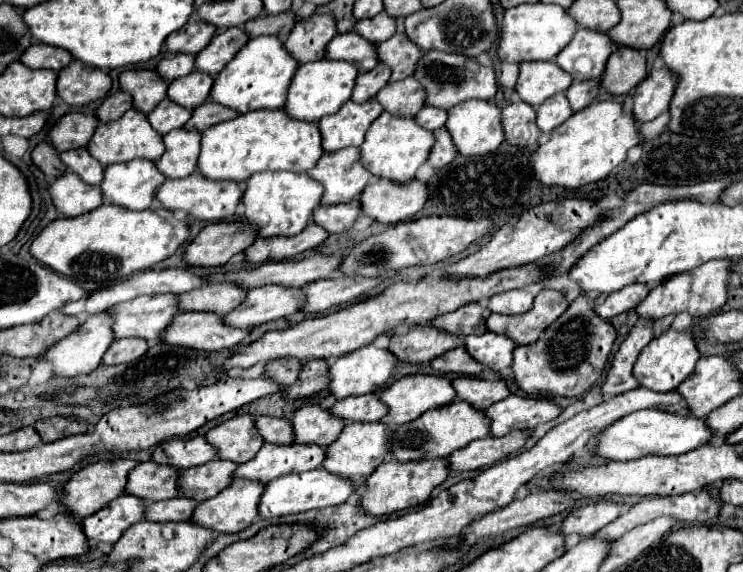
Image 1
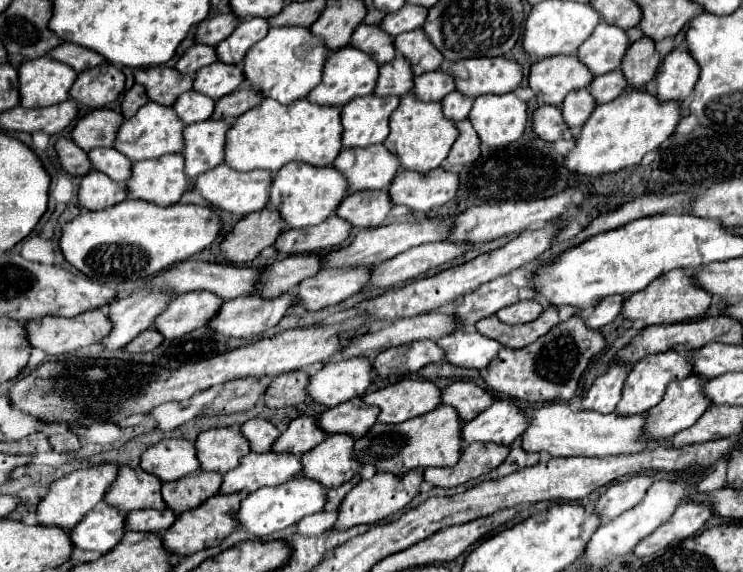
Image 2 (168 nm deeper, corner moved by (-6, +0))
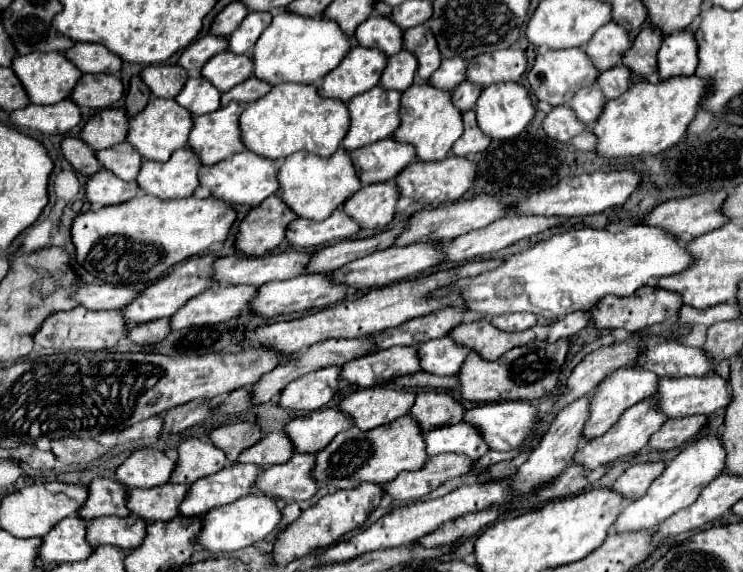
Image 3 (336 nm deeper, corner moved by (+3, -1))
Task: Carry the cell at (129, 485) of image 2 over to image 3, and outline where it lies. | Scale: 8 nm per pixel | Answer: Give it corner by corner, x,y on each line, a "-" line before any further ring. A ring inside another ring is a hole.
95,478
89,484
89,498
79,510
83,520
95,520
99,516
129,516
129,508
125,508
125,488
117,484
113,478

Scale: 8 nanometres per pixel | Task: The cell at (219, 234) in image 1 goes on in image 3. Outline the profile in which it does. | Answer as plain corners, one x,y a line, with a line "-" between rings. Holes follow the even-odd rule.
273,194
241,220
235,248
245,256
263,256
285,240
285,230
297,216

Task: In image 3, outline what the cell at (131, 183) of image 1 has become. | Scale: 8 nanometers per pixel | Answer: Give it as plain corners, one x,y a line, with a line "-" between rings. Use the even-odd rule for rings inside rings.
189,148
173,152
167,162
143,162
137,174
139,188
155,198
187,198
199,186
197,156

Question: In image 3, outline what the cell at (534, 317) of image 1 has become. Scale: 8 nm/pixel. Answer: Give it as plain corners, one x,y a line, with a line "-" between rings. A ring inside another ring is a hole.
479,320
455,326
451,338
461,346
469,346
485,360
497,360
507,350
535,340
535,332
531,328
525,332
501,332
499,328
493,328
489,320

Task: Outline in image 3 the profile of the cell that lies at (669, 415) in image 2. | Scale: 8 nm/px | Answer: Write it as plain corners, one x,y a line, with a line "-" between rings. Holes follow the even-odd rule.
653,396
641,400
639,404
631,406
623,416
621,420
609,430
603,434
603,438
599,436
597,440
591,440
585,444
585,448
581,452
575,454
573,462
575,464
581,464
585,468
597,468
597,466
603,466
603,464
609,464
613,460
619,460
627,454
633,454
633,452
641,452
643,448
647,448
649,444
649,438
661,428
661,424
665,424
665,418
667,416
661,416
661,412
657,412
653,408

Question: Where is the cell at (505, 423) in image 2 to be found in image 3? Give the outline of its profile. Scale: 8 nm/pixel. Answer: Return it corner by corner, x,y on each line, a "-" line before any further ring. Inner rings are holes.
453,424
445,428
435,428
423,434
429,456
437,456
443,452
457,452
467,454
473,460
479,460
489,446
481,440
481,432
473,428
473,424

